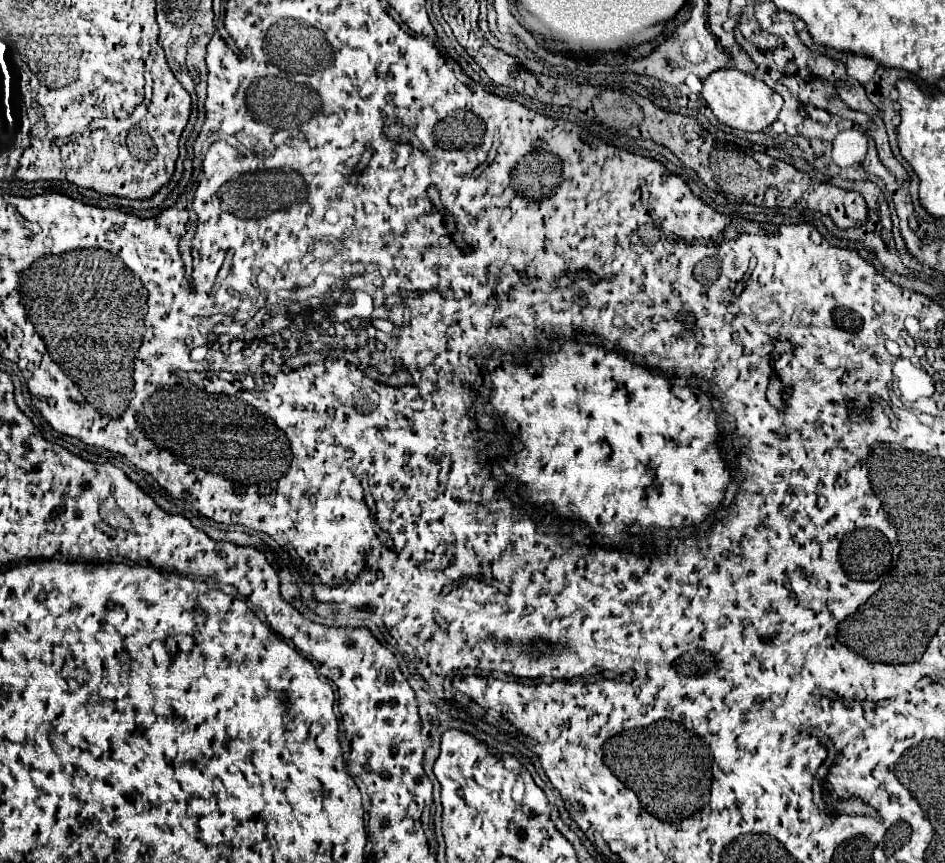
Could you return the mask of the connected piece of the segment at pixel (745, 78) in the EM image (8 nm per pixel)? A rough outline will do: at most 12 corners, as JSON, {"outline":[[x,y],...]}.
{"outline":[[719,69],[701,95],[719,123],[749,133],[777,119],[783,99],[763,81]]}

